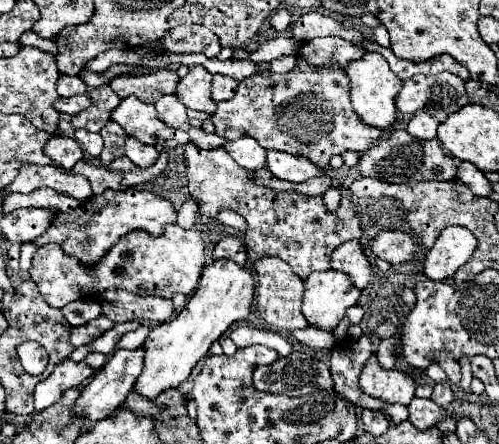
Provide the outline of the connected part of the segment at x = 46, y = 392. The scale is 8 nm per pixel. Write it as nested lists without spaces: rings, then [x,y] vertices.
[[[69,359],[61,361],[53,369],[53,373],[35,387],[35,409],[51,407],[53,403],[57,403],[61,399],[61,395],[67,389],[85,383],[93,375],[93,371],[95,369],[91,369],[85,363],[75,363]]]

